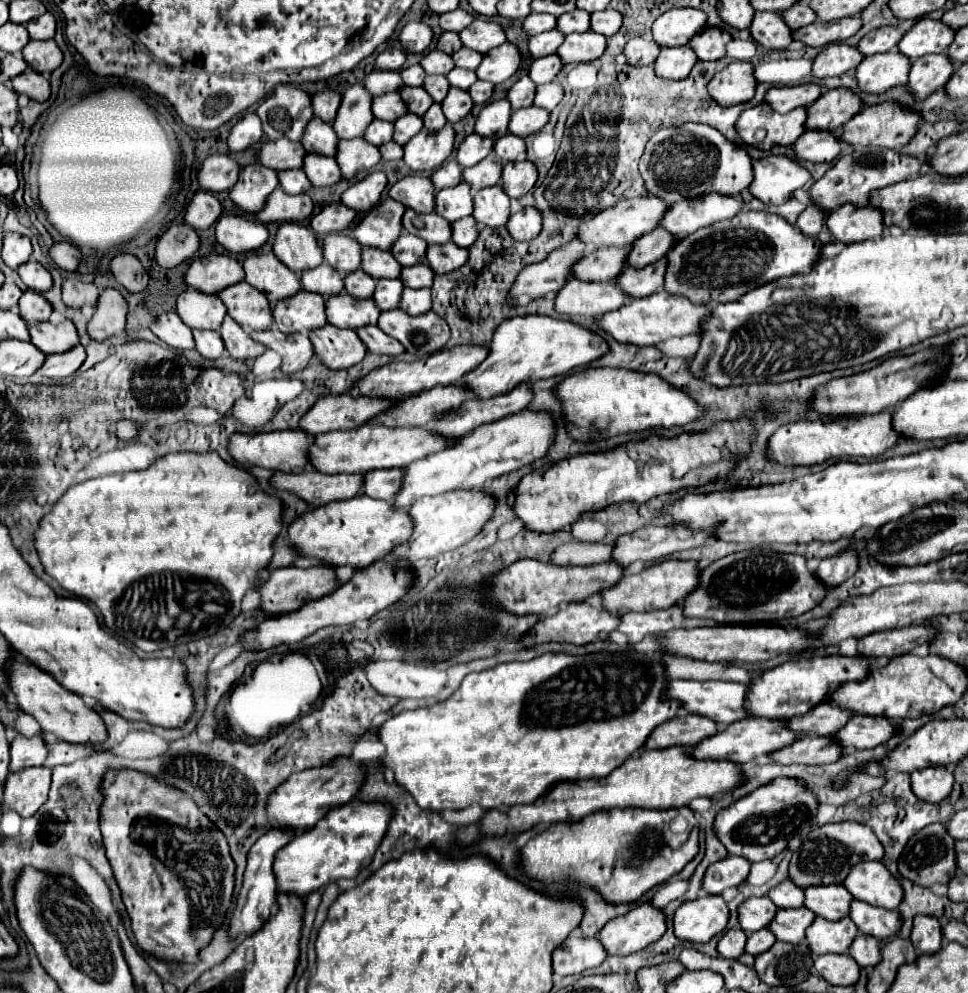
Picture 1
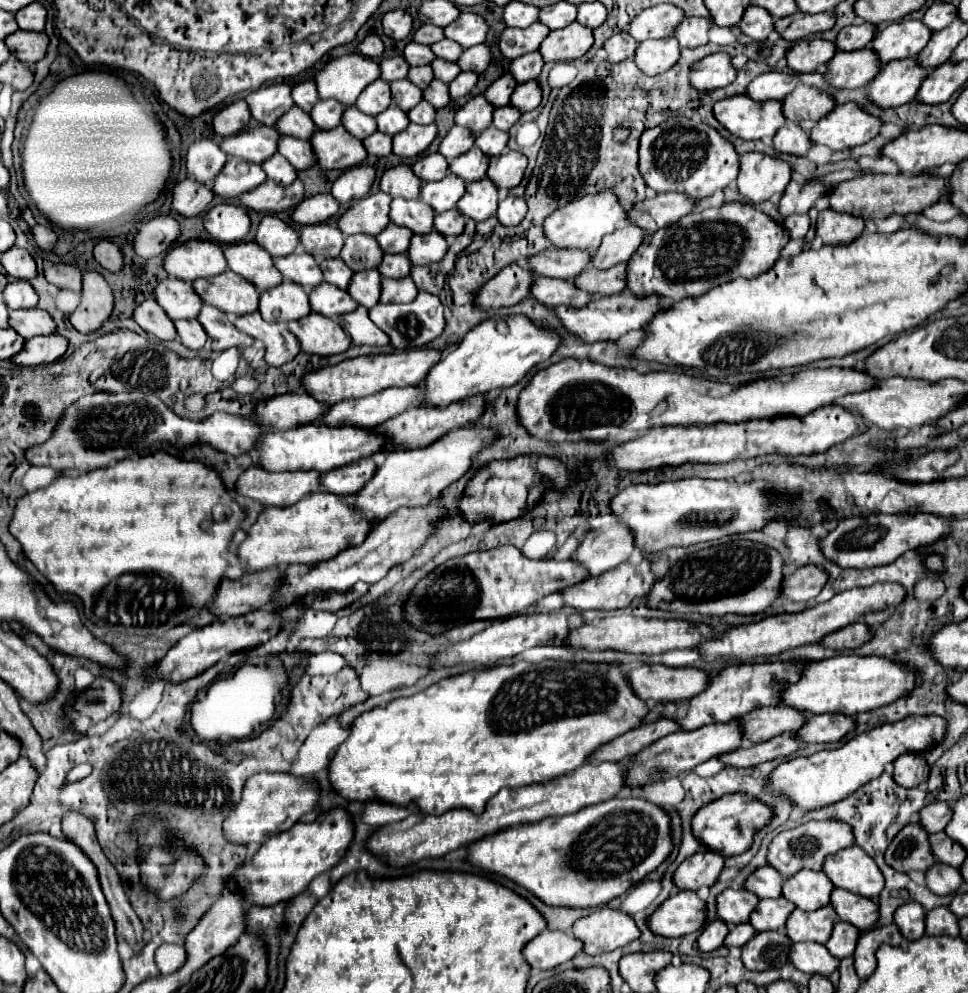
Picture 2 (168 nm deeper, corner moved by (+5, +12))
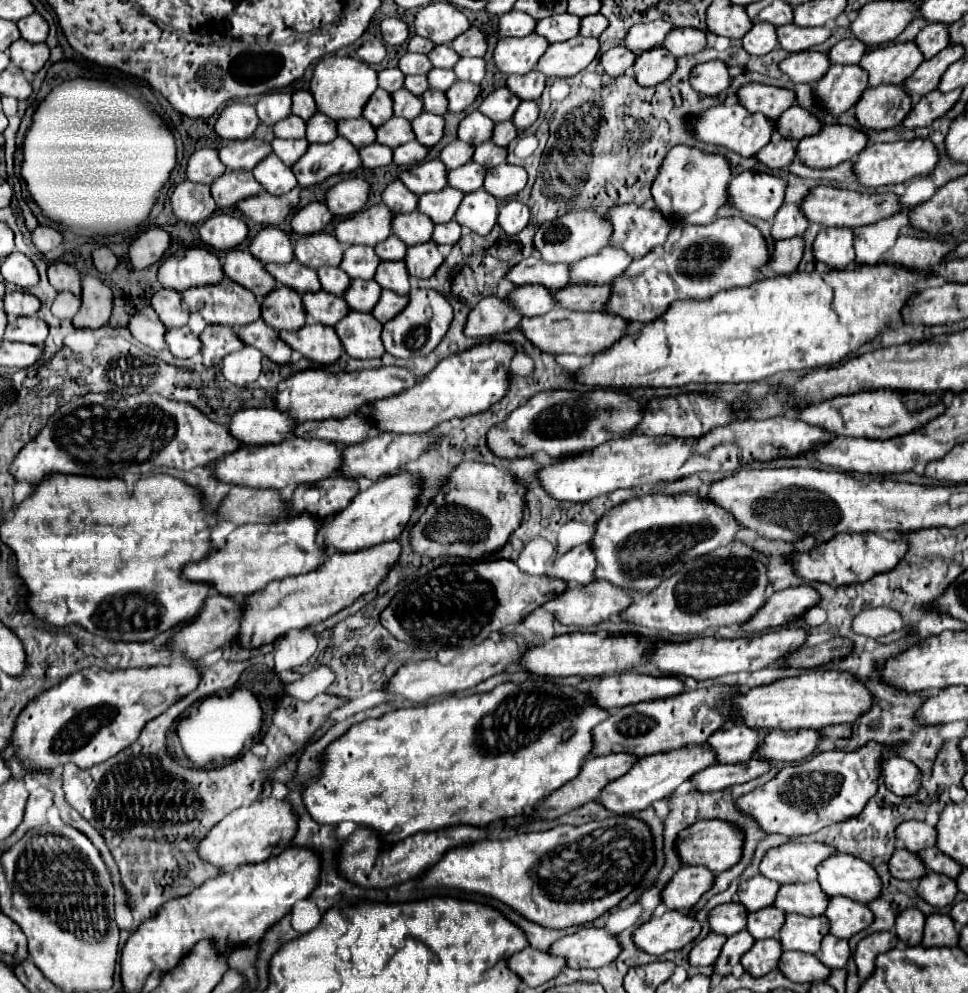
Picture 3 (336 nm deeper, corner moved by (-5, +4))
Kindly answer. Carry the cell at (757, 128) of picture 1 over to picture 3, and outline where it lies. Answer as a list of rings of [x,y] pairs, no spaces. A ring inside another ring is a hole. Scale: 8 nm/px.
[[[716,105],[714,109],[706,109],[702,117],[694,117],[694,133],[702,143],[730,149],[742,157],[754,157],[772,137],[774,123],[766,119],[762,113],[748,113],[742,105]]]

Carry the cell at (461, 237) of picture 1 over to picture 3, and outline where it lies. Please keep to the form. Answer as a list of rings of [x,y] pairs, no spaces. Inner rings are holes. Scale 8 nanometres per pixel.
[[[448,221],[446,225],[436,225],[434,227],[434,243],[438,245],[446,245],[446,247],[452,247],[458,243],[460,239],[460,225],[456,221]]]

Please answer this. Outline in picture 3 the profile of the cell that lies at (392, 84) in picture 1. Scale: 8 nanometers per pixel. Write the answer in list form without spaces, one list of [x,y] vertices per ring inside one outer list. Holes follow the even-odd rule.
[[[338,55],[320,59],[314,67],[314,75],[310,81],[310,93],[316,101],[318,111],[322,111],[324,115],[328,115],[334,121],[360,117],[366,101],[370,99],[370,95],[376,89],[378,89],[378,81],[376,81],[374,69],[370,69],[366,63],[362,63],[354,57],[338,57]]]

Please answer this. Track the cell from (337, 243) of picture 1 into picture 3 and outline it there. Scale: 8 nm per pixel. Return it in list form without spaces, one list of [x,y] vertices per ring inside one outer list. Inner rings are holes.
[[[314,233],[300,237],[294,245],[294,257],[310,269],[320,269],[322,265],[338,265],[344,255],[344,245],[336,241],[330,233]]]

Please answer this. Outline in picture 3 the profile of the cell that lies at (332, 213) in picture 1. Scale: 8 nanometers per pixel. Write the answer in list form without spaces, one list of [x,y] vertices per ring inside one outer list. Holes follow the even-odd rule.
[[[308,203],[306,207],[298,209],[292,217],[292,229],[300,235],[310,235],[322,231],[332,221],[332,213],[324,203]]]

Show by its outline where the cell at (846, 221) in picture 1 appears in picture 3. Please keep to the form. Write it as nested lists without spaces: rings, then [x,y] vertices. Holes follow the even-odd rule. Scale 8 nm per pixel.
[[[820,229],[820,233],[816,235],[814,243],[812,243],[812,255],[814,261],[822,261],[824,265],[828,265],[830,269],[846,269],[852,261],[854,261],[854,233],[850,229]]]

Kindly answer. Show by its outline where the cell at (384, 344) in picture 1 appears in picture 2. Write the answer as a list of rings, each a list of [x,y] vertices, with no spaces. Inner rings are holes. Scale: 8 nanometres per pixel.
[[[360,307],[352,313],[346,313],[340,317],[340,325],[344,327],[344,331],[352,337],[352,341],[356,345],[388,345],[388,335],[380,333],[380,329],[376,329],[376,325],[372,325],[370,317],[368,317],[368,309]]]

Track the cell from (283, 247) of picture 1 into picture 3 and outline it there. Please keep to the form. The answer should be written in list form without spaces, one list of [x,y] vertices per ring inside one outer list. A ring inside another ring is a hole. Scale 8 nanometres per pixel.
[[[264,227],[250,241],[248,251],[262,263],[288,263],[294,259],[288,235],[278,227]]]

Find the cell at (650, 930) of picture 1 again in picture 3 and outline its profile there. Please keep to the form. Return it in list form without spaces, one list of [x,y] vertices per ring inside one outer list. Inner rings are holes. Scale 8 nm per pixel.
[[[582,927],[580,931],[554,941],[548,953],[564,957],[570,969],[594,969],[612,963],[620,953],[620,945],[606,929]]]

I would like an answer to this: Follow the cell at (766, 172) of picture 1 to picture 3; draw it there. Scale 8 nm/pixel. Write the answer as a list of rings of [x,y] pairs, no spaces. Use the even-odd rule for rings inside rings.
[[[744,171],[728,185],[728,205],[746,217],[772,219],[784,201],[786,181],[778,175]]]

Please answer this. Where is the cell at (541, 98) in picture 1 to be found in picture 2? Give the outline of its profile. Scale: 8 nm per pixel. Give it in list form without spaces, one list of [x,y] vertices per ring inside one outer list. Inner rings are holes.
[[[538,79],[518,83],[514,93],[512,93],[512,105],[518,107],[520,111],[532,111],[542,103],[542,87]]]

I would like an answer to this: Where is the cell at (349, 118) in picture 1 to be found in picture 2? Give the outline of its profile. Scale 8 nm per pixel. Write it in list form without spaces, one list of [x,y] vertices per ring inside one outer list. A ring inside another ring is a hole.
[[[318,101],[310,111],[310,117],[318,129],[332,129],[340,125],[340,117],[344,115],[344,109],[346,105],[340,105],[338,101]]]

